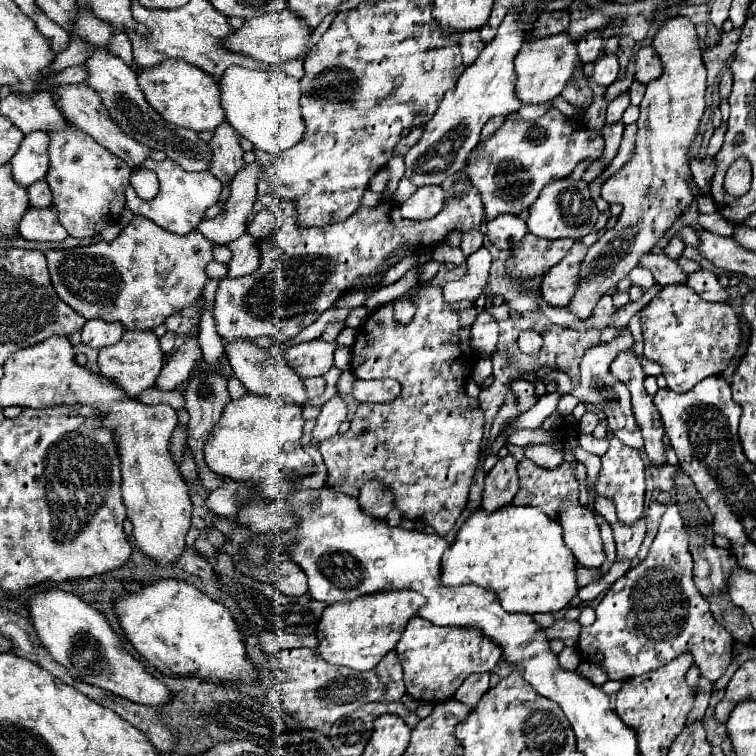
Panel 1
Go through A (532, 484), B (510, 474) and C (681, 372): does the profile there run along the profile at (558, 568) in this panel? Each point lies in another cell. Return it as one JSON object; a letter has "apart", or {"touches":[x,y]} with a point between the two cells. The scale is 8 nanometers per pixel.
{"A":{"touches":[535,507]},"B":{"touches":[495,509]},"C":"apart"}

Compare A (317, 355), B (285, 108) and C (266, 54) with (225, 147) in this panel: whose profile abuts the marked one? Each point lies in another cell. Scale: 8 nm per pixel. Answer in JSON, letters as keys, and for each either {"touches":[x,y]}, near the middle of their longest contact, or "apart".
{"A":"apart","B":{"touches":[233,128]},"C":"apart"}

